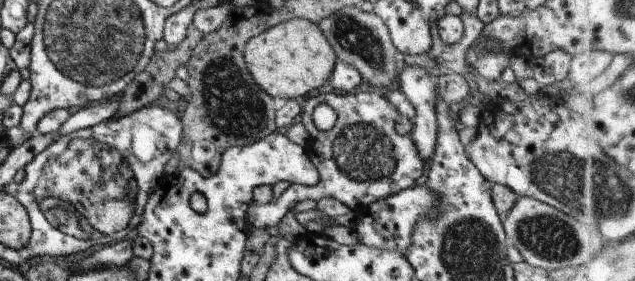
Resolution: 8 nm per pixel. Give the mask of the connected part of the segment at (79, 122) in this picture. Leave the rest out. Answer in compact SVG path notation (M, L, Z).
M113 99L113 101L101 101L101 103L85 107L85 109L70 115L67 121L61 125L61 128L57 131L59 138L63 137L63 135L69 135L69 133L91 128L111 120L111 117L117 113L117 109L119 109L119 101L117 99Z

